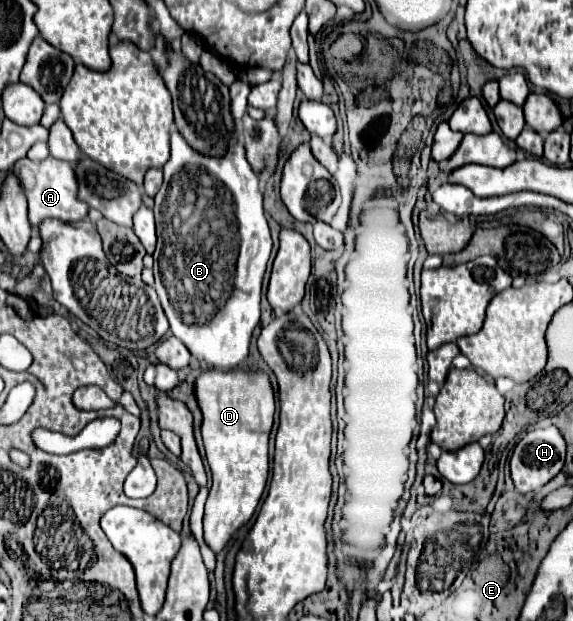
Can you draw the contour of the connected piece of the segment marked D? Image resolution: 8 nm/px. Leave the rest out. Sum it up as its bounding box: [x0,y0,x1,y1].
[195,368,275,554]

